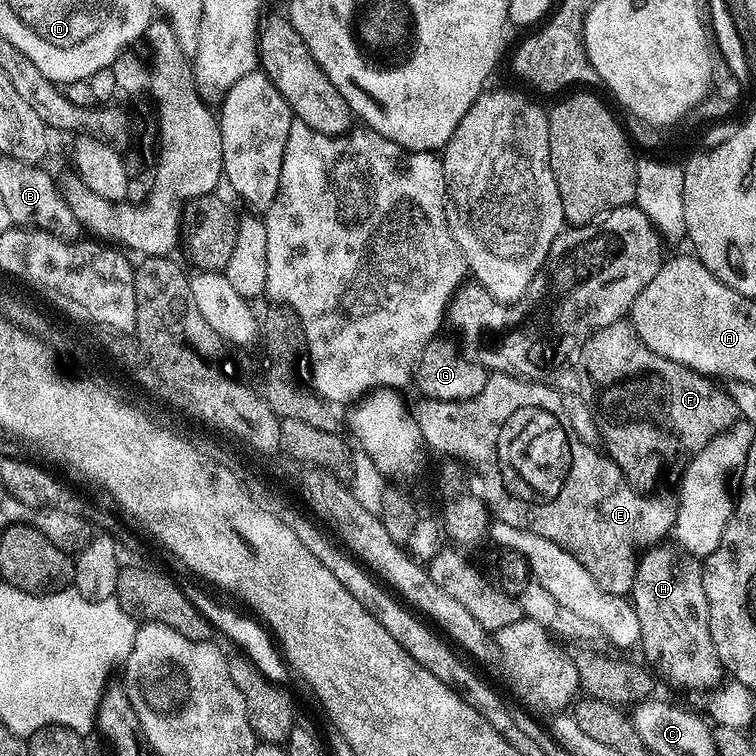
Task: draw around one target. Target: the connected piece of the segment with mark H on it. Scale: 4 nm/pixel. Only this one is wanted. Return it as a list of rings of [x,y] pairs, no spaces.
[[[660,542],[652,546],[639,557],[635,565],[636,581],[630,593],[632,605],[640,620],[640,643],[644,648],[644,656],[650,663],[656,664],[660,660],[660,668],[668,675],[668,680],[676,684],[684,680],[688,688],[704,688],[712,690],[725,679],[726,673],[718,654],[714,650],[714,638],[710,638],[710,622],[708,621],[708,603],[706,590],[702,586],[704,569],[701,561],[679,546],[668,542]]]

